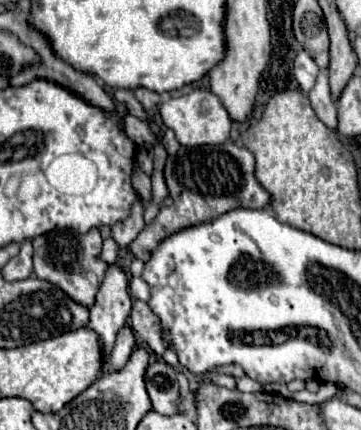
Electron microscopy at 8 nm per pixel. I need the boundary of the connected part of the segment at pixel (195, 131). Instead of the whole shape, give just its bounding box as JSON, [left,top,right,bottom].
[159,90,231,146]

